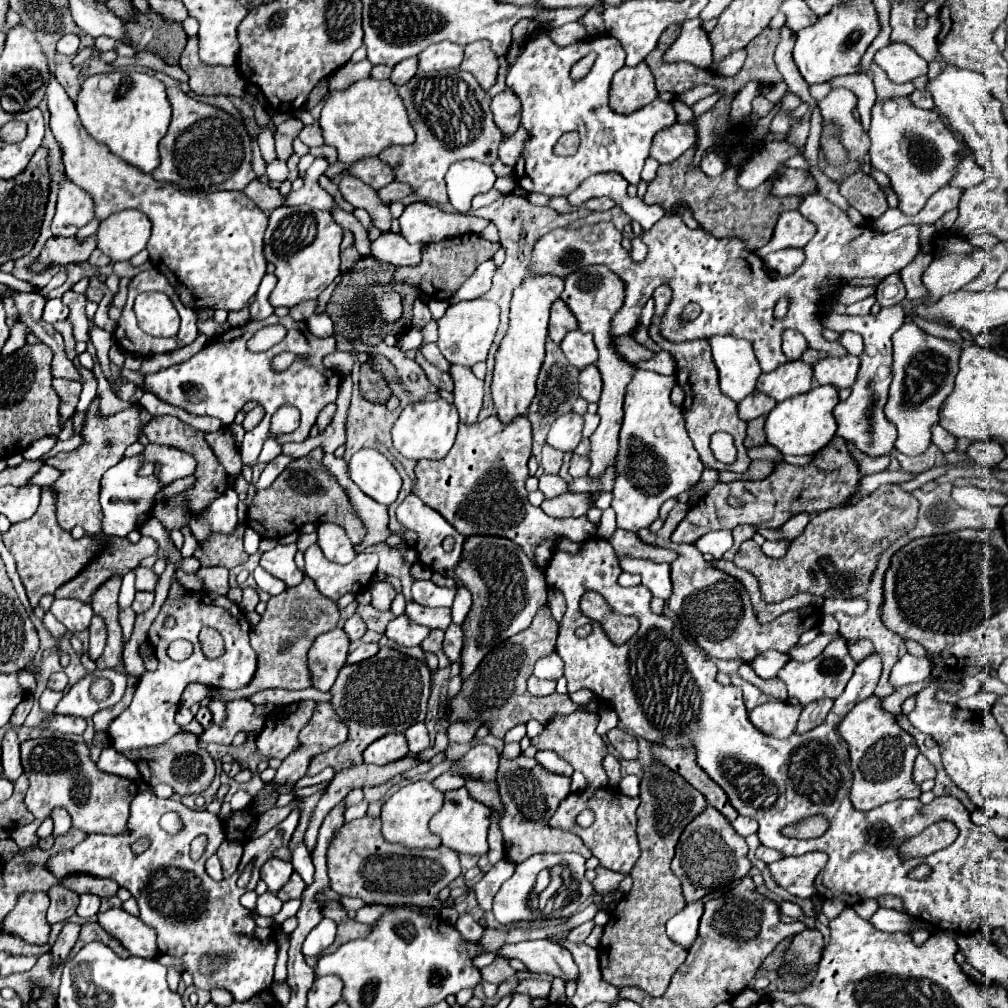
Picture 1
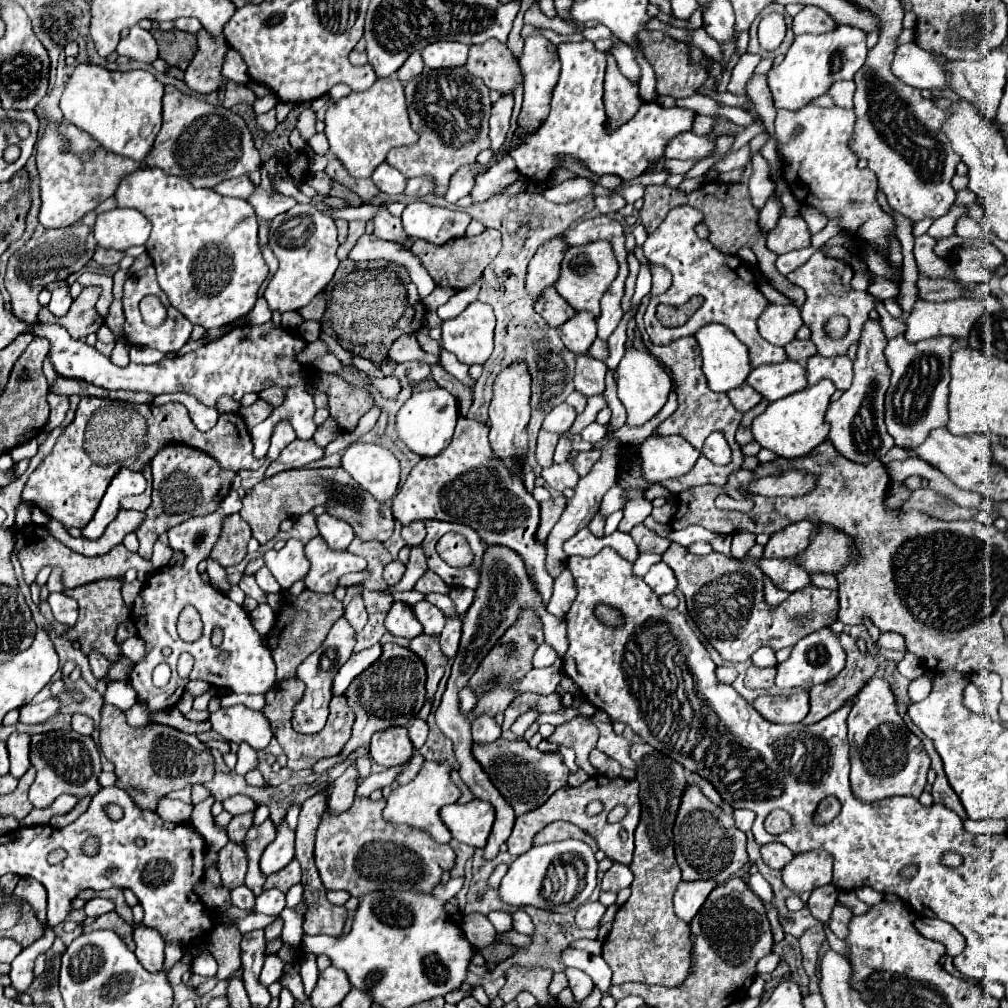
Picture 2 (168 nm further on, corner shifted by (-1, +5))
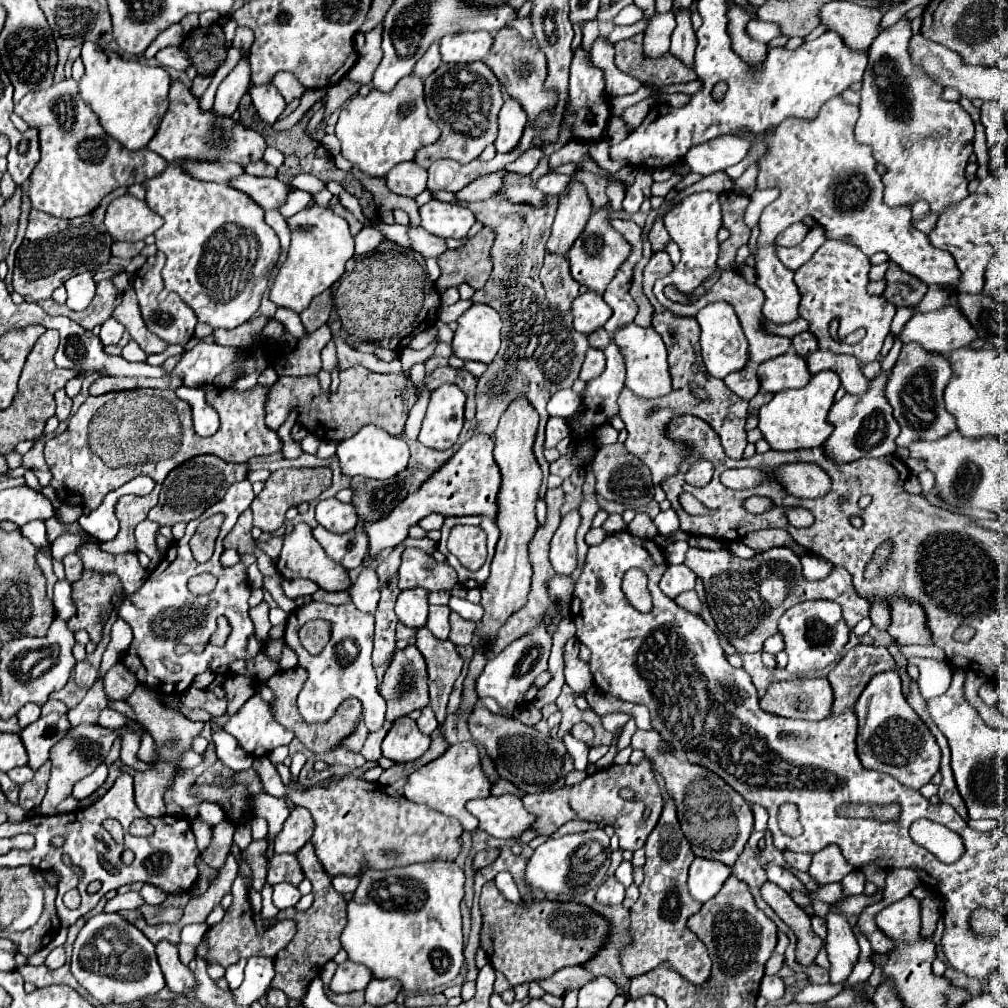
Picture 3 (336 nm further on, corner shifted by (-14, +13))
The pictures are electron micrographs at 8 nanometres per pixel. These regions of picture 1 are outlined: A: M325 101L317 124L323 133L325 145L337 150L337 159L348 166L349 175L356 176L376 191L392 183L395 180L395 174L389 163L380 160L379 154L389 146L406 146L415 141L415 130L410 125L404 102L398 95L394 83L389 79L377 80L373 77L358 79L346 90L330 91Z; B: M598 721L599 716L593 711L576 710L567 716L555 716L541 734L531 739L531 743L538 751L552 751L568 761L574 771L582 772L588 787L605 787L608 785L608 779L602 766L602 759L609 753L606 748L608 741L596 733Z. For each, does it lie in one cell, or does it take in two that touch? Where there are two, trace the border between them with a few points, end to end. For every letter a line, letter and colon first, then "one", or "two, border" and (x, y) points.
A: two, border (378, 157), (365, 157), (348, 167)
B: one

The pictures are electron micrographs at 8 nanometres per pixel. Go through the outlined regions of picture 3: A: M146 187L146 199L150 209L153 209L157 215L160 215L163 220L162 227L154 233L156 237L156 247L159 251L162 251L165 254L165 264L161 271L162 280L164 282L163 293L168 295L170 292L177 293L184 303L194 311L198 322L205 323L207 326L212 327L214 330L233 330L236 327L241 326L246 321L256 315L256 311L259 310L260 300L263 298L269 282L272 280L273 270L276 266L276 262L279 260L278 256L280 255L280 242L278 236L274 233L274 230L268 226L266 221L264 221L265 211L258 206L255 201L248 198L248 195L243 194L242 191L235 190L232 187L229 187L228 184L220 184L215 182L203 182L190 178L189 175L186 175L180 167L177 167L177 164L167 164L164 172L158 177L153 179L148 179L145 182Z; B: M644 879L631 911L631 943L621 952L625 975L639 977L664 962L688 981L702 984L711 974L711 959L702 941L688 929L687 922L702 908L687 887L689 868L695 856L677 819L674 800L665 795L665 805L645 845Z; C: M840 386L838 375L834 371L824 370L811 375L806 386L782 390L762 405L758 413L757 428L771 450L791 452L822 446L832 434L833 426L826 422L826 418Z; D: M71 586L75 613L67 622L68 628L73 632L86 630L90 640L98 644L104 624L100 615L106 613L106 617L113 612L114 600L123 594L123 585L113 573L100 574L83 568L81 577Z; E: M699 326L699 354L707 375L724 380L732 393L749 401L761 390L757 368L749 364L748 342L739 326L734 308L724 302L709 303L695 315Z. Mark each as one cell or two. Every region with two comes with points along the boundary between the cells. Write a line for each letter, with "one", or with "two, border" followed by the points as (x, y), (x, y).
A: one
B: one
C: one
D: one
E: two, border (748, 364), (746, 363), (739, 370), (728, 373), (722, 379)

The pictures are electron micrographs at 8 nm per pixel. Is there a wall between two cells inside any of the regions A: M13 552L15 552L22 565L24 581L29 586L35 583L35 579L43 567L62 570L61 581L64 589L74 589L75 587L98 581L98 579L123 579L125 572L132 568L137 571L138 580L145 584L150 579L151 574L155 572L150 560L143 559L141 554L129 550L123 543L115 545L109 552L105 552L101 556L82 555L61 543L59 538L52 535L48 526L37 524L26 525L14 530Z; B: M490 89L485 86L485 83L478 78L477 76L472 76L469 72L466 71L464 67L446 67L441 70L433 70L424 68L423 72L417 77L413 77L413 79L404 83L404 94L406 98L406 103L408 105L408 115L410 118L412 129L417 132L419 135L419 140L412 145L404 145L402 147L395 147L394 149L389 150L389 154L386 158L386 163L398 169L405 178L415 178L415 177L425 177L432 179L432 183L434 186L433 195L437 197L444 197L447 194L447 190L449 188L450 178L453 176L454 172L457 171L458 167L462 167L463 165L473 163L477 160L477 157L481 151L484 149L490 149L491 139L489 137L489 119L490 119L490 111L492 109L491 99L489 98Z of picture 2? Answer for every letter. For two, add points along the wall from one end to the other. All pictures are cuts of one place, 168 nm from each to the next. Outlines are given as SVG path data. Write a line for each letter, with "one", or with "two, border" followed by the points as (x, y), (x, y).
A: one
B: one

